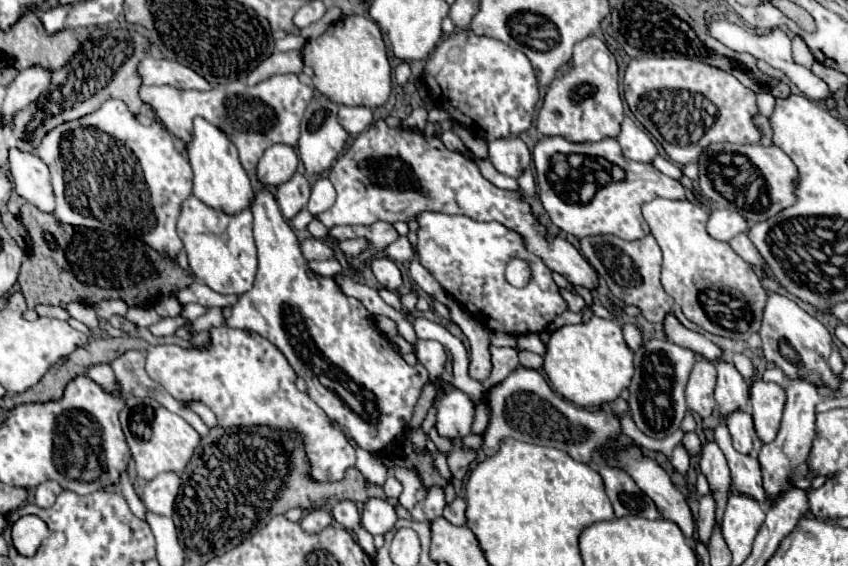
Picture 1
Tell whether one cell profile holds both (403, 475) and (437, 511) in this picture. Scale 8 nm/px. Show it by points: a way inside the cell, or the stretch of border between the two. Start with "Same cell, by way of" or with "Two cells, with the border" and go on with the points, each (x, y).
Two cells, with the border (411, 512), (415, 508), (415, 505), (417, 505), (417, 503), (420, 503), (421, 501), (423, 501), (423, 499), (426, 499), (428, 490)

